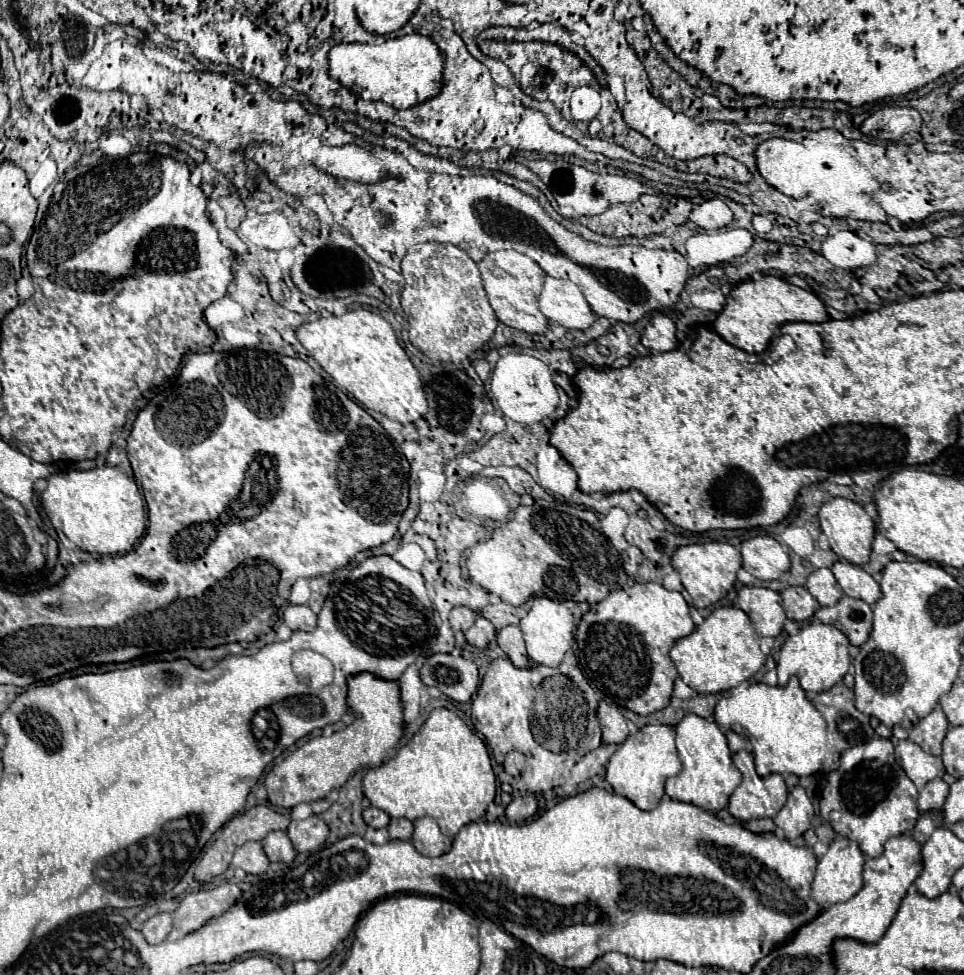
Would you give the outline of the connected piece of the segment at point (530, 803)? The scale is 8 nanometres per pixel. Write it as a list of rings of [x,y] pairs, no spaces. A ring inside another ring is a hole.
[[[518,794],[512,798],[512,802],[506,808],[506,818],[510,822],[522,824],[530,820],[538,812],[538,800],[534,794]]]

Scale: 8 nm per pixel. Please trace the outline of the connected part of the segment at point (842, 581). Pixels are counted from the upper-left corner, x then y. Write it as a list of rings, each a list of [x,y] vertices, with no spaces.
[[[836,562],[832,566],[832,572],[846,596],[860,598],[870,606],[874,606],[882,598],[880,584],[864,568],[854,566],[850,562]]]

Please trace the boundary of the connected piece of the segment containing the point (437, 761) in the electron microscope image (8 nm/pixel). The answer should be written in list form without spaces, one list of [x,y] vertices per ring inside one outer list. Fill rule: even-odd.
[[[436,708],[410,742],[392,760],[370,768],[362,782],[372,806],[392,818],[430,816],[448,836],[456,836],[464,824],[482,818],[496,796],[496,776],[484,742],[448,708]]]

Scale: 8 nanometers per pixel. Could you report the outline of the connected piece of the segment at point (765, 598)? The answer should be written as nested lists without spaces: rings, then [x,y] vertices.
[[[744,586],[738,592],[738,604],[748,614],[758,636],[778,636],[786,614],[780,594],[764,587]]]

